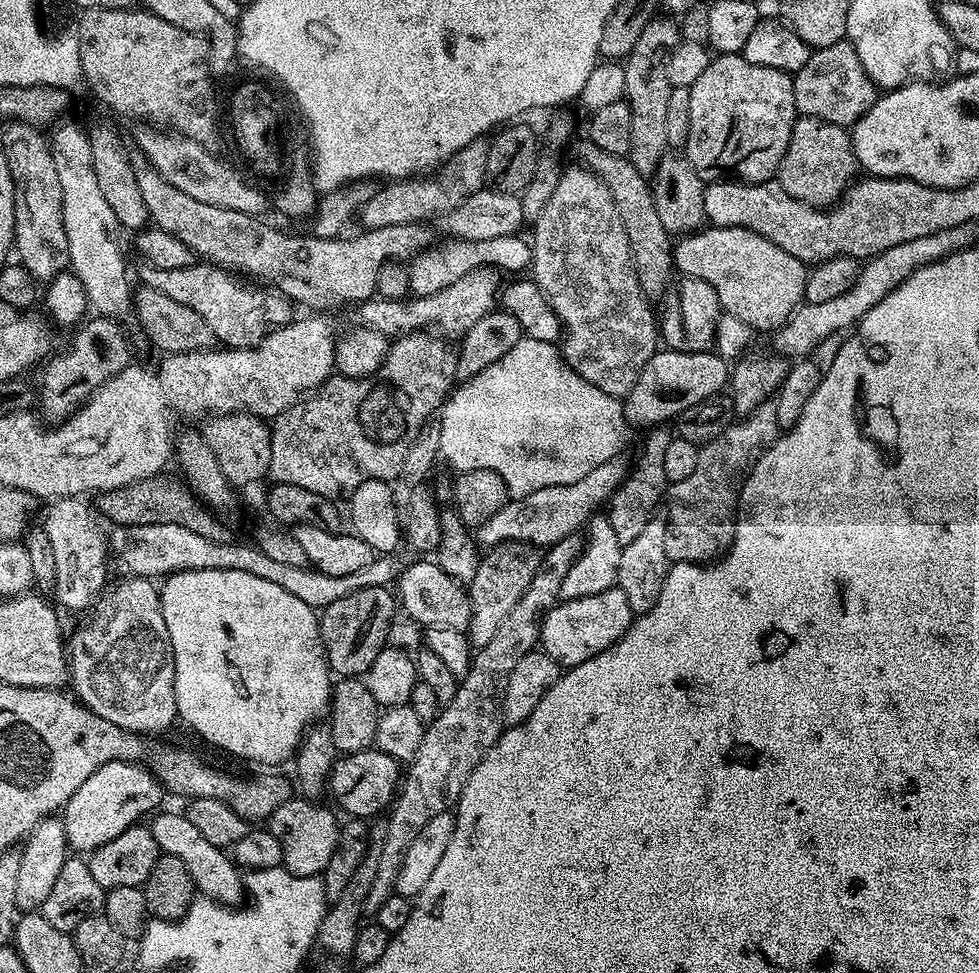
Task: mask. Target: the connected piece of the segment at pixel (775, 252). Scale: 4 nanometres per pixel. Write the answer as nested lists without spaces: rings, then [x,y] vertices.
[[[705,226],[681,235],[674,244],[674,268],[680,276],[702,278],[714,286],[724,312],[742,318],[754,330],[779,329],[800,307],[809,269],[782,246],[774,246],[762,234],[738,226]]]

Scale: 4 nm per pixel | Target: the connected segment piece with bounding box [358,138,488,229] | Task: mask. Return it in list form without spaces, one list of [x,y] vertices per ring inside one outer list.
[[[481,138],[458,150],[458,154],[440,165],[435,174],[381,185],[382,188],[373,191],[371,198],[362,206],[358,220],[361,220],[365,229],[382,229],[386,226],[426,222],[434,216],[442,218],[448,215],[466,198],[483,189],[487,179],[487,153],[488,140]]]

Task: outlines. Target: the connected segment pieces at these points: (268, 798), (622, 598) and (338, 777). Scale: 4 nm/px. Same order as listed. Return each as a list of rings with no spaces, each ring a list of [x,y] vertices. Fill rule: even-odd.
[[[168,748],[165,752],[156,752],[152,756],[150,771],[164,785],[169,793],[176,796],[188,796],[189,801],[198,798],[214,798],[226,802],[234,814],[249,822],[264,822],[282,806],[282,802],[293,799],[294,784],[284,776],[235,776],[232,772],[223,772],[204,760],[199,760],[192,752],[183,752],[180,748]]]
[[[617,587],[558,602],[540,622],[539,647],[543,655],[554,658],[556,664],[570,669],[614,646],[626,634],[633,619],[630,601]]]
[[[373,746],[361,752],[341,755],[328,771],[327,795],[336,799],[335,807],[352,818],[369,818],[383,813],[395,801],[402,783],[401,761]],[[385,807],[385,808],[384,808]],[[384,808],[384,809],[383,809]]]

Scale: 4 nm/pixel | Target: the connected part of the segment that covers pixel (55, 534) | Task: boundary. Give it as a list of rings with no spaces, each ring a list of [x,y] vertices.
[[[60,498],[51,505],[48,517],[42,521],[44,532],[50,538],[50,546],[54,546],[54,574],[56,575],[55,603],[61,609],[69,608],[72,612],[91,609],[98,597],[105,591],[104,575],[108,568],[104,565],[104,552],[94,545],[84,548],[84,520],[92,516],[90,509],[80,498]]]

